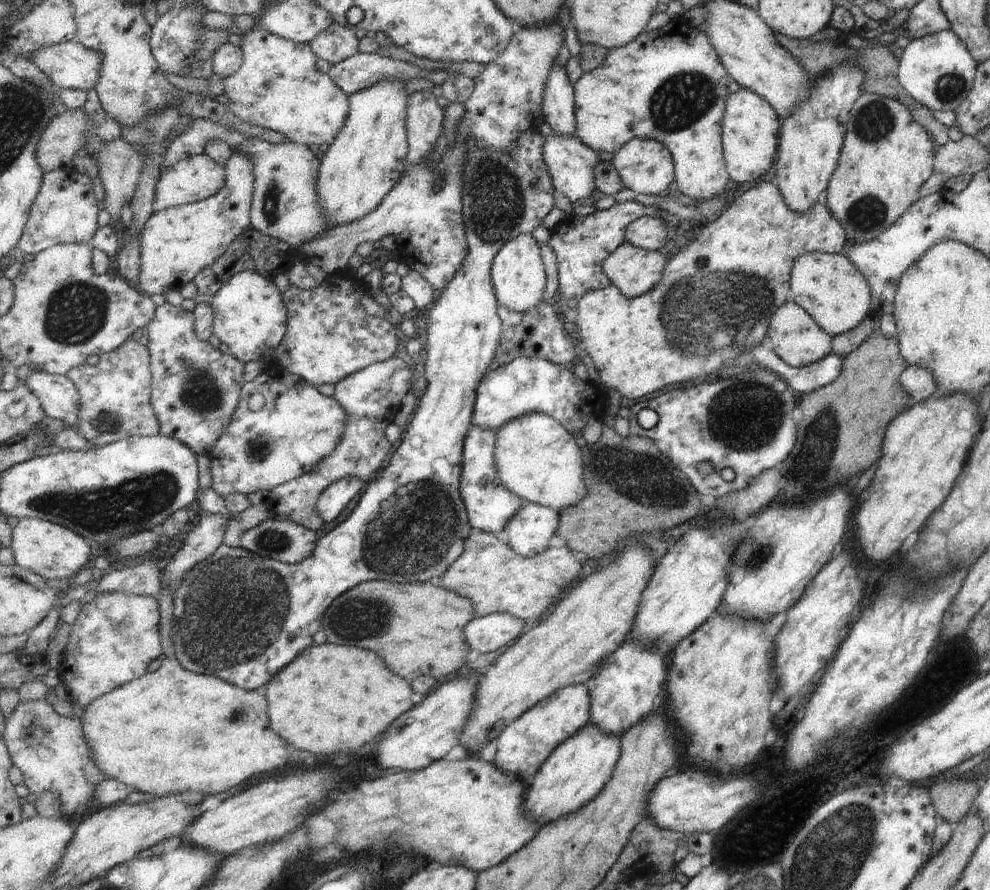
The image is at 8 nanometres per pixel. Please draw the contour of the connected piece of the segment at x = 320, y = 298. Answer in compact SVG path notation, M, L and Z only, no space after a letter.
M351 270L328 275L314 289L289 286L282 294L289 312L288 331L276 350L275 361L309 384L321 386L339 384L373 363L395 357L399 347L398 326L363 310L360 296L366 293L362 278Z

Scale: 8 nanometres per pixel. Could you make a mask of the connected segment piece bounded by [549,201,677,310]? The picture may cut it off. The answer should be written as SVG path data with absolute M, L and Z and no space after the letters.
M636 201L615 203L610 209L596 210L585 217L571 216L567 220L556 225L551 232L549 240L558 258L559 290L561 300L567 302L569 308L577 310L581 298L594 290L608 287L612 280L604 270L604 260L607 260L612 252L615 252L624 241L625 224L641 217L657 216L672 225L677 225L676 219L663 217L667 211L663 205L645 206Z

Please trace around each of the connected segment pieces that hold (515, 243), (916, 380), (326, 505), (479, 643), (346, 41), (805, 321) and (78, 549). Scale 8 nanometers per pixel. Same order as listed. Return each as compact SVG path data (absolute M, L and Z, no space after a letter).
M522 234L501 248L492 266L492 281L500 306L511 312L525 314L542 303L548 284L547 272L542 245L533 238L533 234Z
M908 365L899 374L898 381L903 392L907 392L914 403L923 402L929 396L936 394L933 376L925 368Z
M353 476L329 486L317 503L321 518L325 518L327 524L337 520L345 512L345 508L361 494L363 483L359 476Z
M509 612L493 613L484 617L477 617L469 622L467 630L465 630L465 640L469 640L469 648L473 648L474 655L493 652L499 648L512 645L524 632L525 621L523 618L517 618Z
M333 24L329 32L323 32L312 43L313 54L318 59L329 61L332 65L351 58L359 53L359 39L353 29L345 28L341 24Z
M788 300L782 304L769 318L767 322L767 334L765 334L773 346L773 352L791 367L809 366L825 356L831 354L831 336L823 332L815 324L815 320L809 314L797 306L795 302Z
M33 517L20 519L12 529L11 548L16 564L43 576L45 579L72 579L81 568L87 567L91 558L90 543L83 536L49 520Z

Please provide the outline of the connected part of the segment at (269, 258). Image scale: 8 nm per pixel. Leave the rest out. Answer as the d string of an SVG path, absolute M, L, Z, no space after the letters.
M255 227L249 228L249 232L245 232L245 236L235 240L229 250L225 252L217 262L206 267L203 271L195 276L195 284L199 288L199 292L203 295L212 297L217 294L229 280L243 271L255 271L268 277L269 280L275 280L279 272L286 269L297 260L296 251L283 240L273 238L272 236L263 234Z

